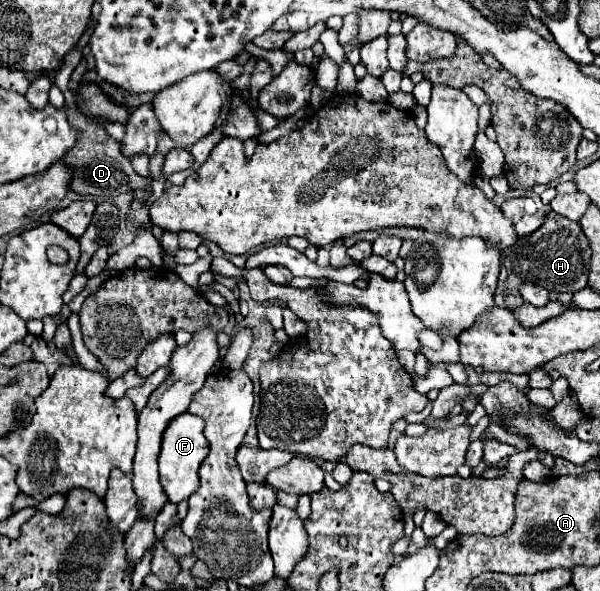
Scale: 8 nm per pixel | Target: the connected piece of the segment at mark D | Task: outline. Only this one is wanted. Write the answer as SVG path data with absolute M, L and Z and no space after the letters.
M95 26L88 27L77 45L65 56L64 62L57 72L55 84L62 91L65 98L65 109L69 115L69 125L73 129L77 129L77 141L75 147L65 153L65 157L61 159L63 165L67 169L71 169L71 181L69 181L69 189L73 189L77 195L93 195L93 197L109 197L109 195L121 195L121 193L129 193L129 191L137 191L137 189L145 189L147 187L147 179L143 179L141 175L135 173L131 161L125 161L125 157L121 157L119 151L119 141L115 141L113 137L109 137L103 129L103 125L85 119L77 105L75 105L75 95L69 90L68 84L71 75L82 59L82 49L89 43L89 39L93 34Z

